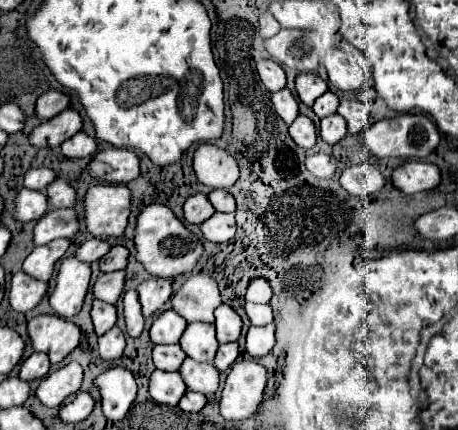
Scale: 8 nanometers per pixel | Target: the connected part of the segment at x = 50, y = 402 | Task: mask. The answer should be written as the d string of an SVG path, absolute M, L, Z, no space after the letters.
M69 362L63 368L53 370L45 378L41 378L35 396L39 398L41 404L49 408L61 406L69 394L75 394L79 390L81 380L83 380L83 368L77 362Z

